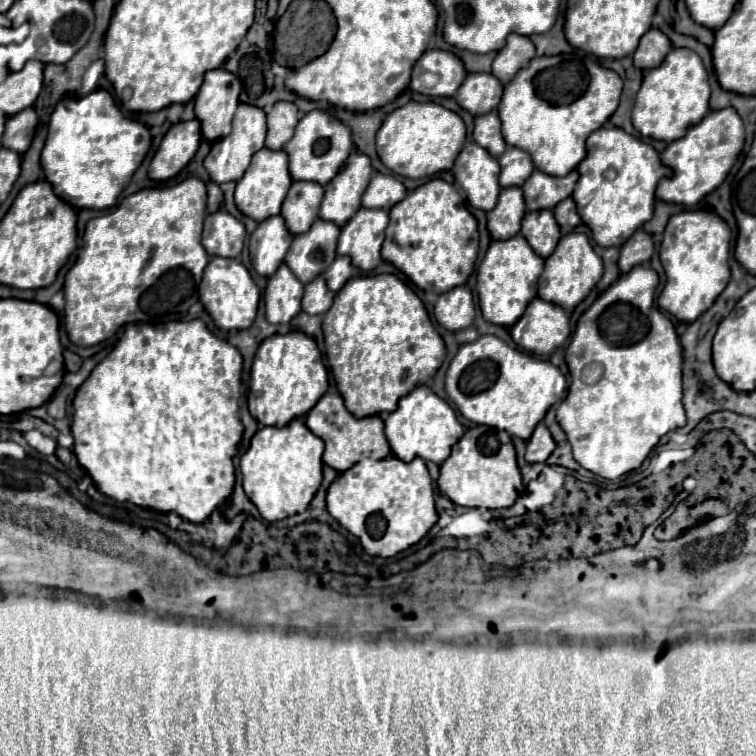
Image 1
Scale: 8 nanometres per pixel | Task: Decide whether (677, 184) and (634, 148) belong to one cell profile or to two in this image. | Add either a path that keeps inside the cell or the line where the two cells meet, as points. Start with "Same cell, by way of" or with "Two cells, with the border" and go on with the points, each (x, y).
Two cells, with the border (657, 200), (657, 184), (663, 178), (668, 178), (670, 177), (670, 175), (672, 175), (672, 170), (661, 162), (660, 154)

